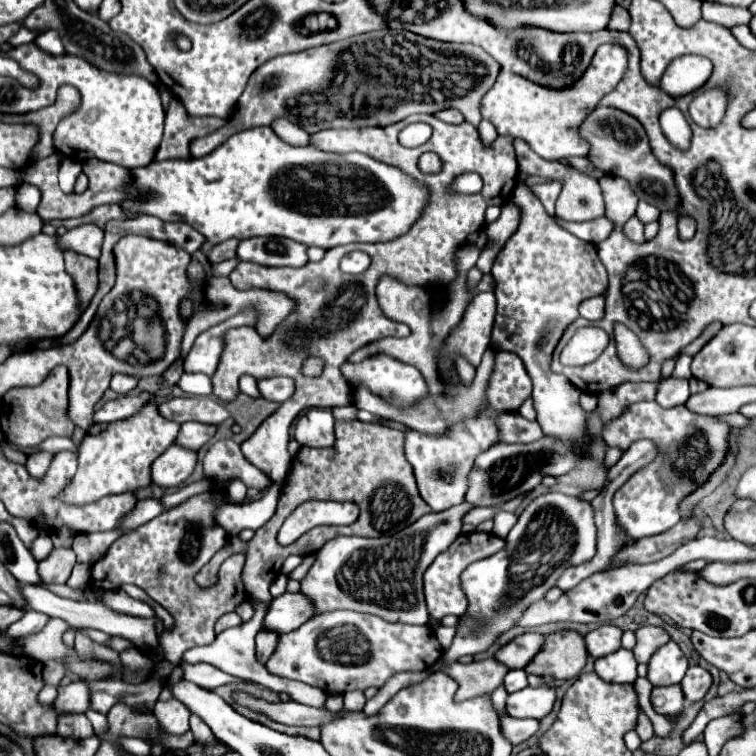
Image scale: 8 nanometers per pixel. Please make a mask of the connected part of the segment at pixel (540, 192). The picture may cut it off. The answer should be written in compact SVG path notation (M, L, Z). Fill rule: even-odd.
M551 180L551 182L545 182L545 184L533 184L533 186L529 186L529 190L541 200L541 204L545 206L545 212L549 214L549 216L553 216L555 214L555 200L557 200L557 196L559 196L559 192L561 192L561 180Z

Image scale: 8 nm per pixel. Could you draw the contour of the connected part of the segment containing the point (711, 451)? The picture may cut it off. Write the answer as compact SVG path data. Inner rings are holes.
M635 402L621 418L605 426L607 446L627 450L637 440L651 440L657 448L653 464L635 472L625 486L615 492L617 522L635 540L661 534L679 522L679 502L701 488L711 474L723 464L729 450L731 426L713 416L699 416L687 410L685 404L661 408L655 402Z

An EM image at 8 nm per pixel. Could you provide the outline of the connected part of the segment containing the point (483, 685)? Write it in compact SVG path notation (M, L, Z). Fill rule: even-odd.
M489 658L483 662L471 662L471 664L449 662L441 666L441 670L449 672L449 676L457 680L459 684L459 690L455 694L457 702L469 700L481 694L491 694L503 682L503 676L509 672L509 668L495 658Z

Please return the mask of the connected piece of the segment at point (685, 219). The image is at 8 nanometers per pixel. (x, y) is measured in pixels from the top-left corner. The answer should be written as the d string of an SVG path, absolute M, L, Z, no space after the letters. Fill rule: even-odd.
M679 216L679 236L681 238L693 238L695 236L695 228L697 228L697 222L691 218L691 216Z

